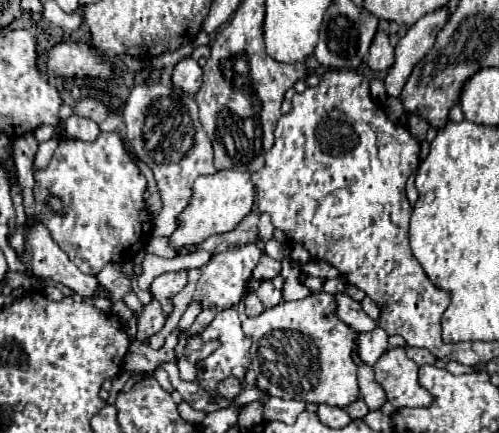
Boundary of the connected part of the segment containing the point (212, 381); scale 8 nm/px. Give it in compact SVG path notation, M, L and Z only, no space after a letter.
M229 308L229 310L221 310L215 320L205 328L203 332L203 338L205 340L219 340L221 342L221 348L215 350L209 358L205 358L201 362L201 368L203 372L199 374L197 378L197 384L207 390L209 394L217 394L217 384L229 376L235 376L243 382L245 378L245 372L247 372L247 366L249 366L249 348L251 348L251 340L243 334L241 330L241 320L239 320L239 314L235 308Z

